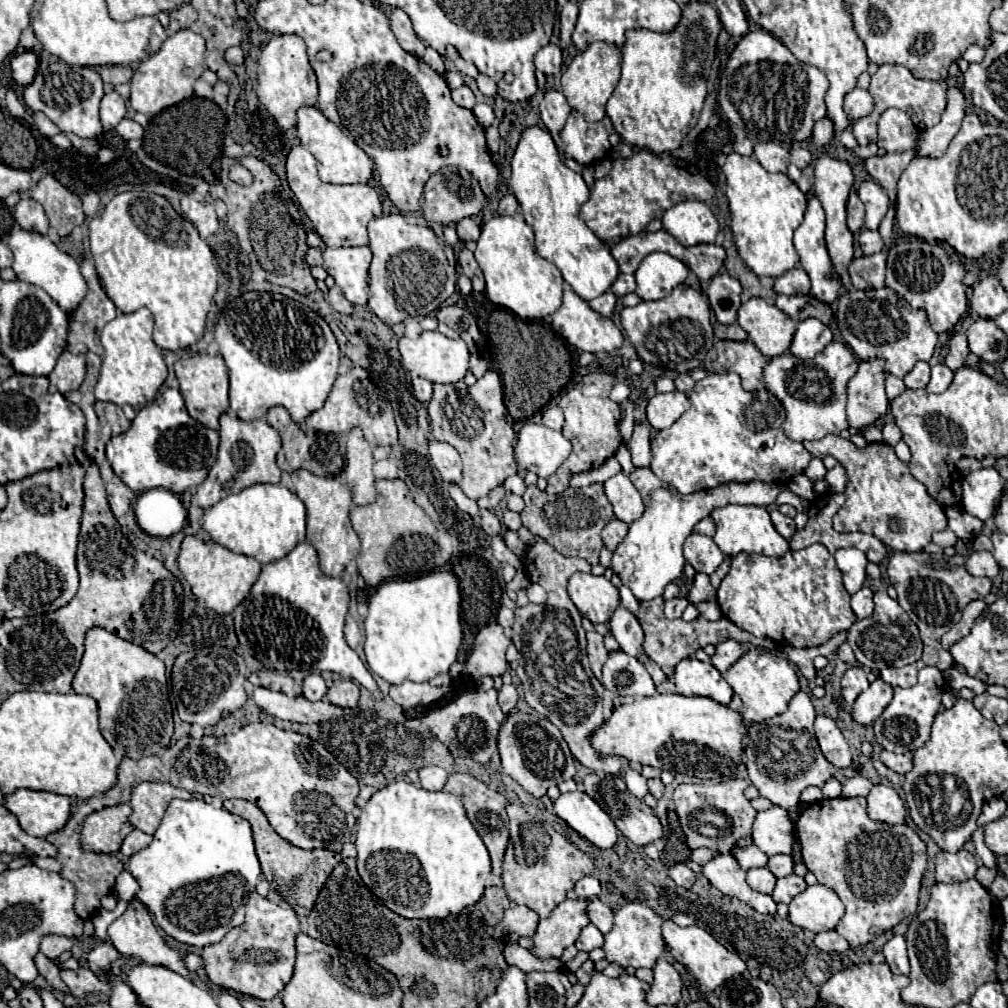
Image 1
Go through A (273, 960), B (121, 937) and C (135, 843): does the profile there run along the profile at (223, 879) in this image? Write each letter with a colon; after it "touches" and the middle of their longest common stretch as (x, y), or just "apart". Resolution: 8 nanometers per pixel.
A: touches (234, 926)
B: touches (147, 910)
C: touches (143, 848)

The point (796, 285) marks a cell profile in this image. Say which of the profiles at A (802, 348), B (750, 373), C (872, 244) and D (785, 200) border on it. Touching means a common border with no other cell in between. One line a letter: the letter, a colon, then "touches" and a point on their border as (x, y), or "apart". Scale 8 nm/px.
A: apart
B: apart
C: apart
D: touches (785, 271)

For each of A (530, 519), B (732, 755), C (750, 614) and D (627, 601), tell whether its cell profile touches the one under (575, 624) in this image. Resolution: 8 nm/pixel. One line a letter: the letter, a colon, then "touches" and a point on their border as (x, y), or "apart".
A: touches (567, 556)
B: touches (595, 749)
C: apart
D: apart

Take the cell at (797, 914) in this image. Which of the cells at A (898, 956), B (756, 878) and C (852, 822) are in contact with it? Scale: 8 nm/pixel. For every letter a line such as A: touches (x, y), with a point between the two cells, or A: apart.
A: apart
B: apart
C: touches (839, 900)

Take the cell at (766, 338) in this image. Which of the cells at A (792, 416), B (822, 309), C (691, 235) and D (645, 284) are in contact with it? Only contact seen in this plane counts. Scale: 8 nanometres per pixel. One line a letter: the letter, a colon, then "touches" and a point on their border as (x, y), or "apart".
A: touches (778, 356)
B: touches (785, 313)
C: apart
D: apart

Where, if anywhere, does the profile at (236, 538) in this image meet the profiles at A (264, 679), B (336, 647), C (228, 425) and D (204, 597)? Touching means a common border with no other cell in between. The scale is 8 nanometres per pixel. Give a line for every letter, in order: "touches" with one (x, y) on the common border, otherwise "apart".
A: apart
B: touches (285, 555)
C: touches (229, 495)
D: touches (233, 551)

